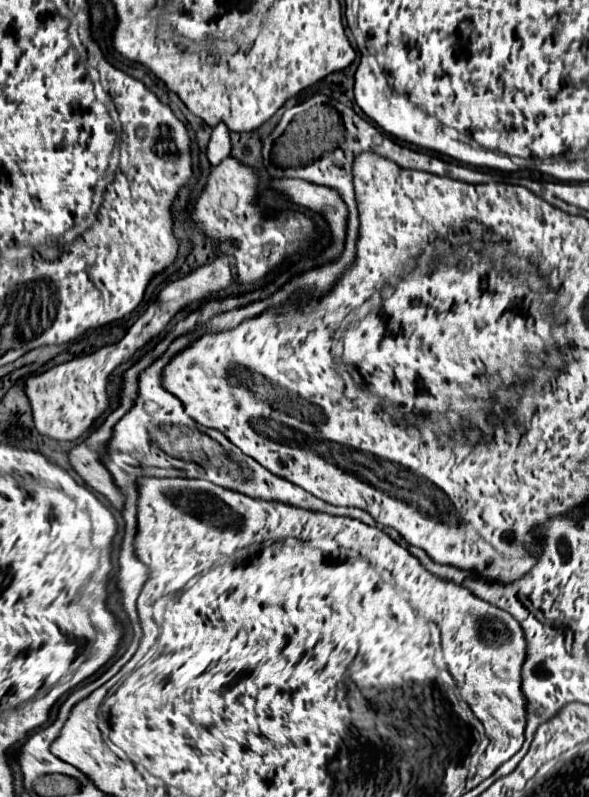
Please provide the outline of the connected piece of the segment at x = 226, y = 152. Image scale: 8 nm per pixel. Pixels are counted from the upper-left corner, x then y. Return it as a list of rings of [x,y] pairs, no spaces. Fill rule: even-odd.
[[[219,123],[213,129],[209,147],[207,147],[207,159],[211,161],[211,165],[219,165],[225,157],[231,155],[231,137],[229,137],[229,129],[225,123]]]

